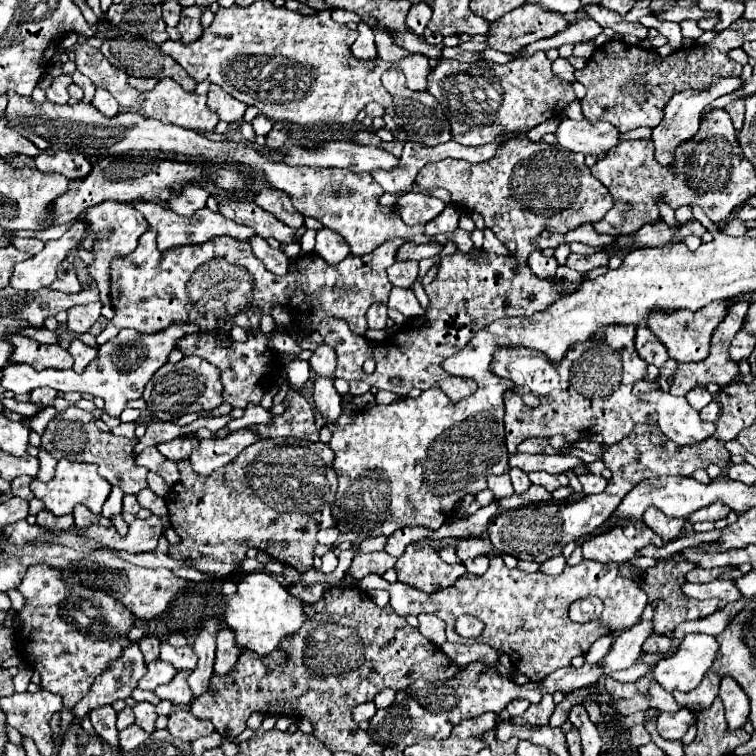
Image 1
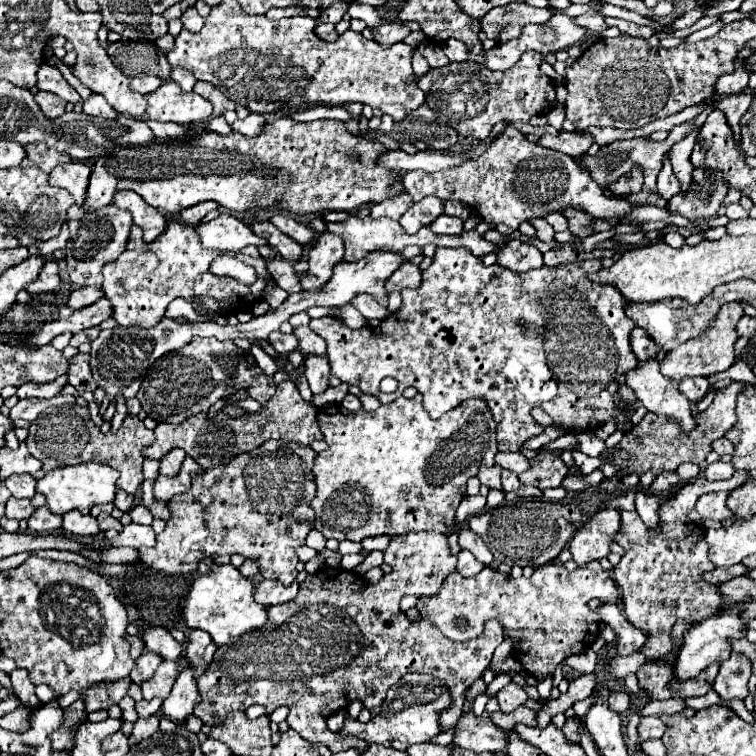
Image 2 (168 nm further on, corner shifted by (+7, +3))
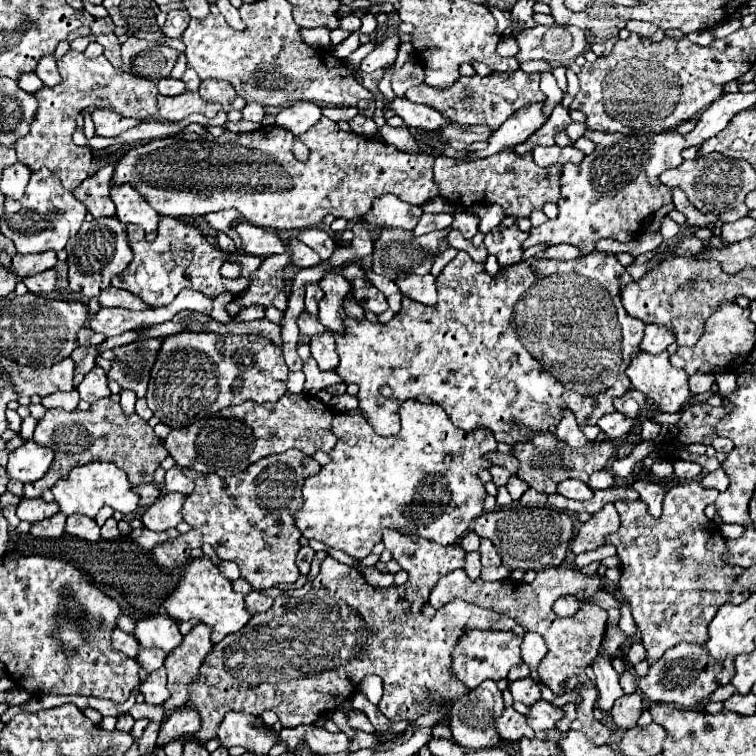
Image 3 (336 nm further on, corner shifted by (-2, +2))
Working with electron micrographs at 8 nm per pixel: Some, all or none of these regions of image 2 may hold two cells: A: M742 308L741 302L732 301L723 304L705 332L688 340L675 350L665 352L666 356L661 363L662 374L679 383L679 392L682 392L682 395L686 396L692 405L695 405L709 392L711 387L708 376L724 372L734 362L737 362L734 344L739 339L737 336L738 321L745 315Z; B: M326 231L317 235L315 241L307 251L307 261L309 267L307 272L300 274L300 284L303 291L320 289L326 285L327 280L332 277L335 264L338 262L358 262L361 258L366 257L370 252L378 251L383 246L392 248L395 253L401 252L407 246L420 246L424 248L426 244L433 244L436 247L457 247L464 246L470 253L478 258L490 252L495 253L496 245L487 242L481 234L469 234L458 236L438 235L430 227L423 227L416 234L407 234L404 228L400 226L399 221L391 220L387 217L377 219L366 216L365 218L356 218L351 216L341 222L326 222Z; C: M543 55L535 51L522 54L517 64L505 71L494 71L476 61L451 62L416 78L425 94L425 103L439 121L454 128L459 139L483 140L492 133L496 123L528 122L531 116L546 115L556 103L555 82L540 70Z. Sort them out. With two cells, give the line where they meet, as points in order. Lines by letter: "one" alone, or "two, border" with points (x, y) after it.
A: two, border (707, 377), (686, 376), (679, 383)
B: two, border (326, 231), (333, 232), (342, 238), (344, 245), (343, 260)
C: one

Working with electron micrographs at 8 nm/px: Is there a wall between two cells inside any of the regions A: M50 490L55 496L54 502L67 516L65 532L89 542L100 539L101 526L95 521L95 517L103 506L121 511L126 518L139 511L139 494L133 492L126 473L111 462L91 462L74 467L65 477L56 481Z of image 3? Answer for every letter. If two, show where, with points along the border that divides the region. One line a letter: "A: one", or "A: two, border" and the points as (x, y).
A: two, border (67, 516), (77, 513), (94, 518)

